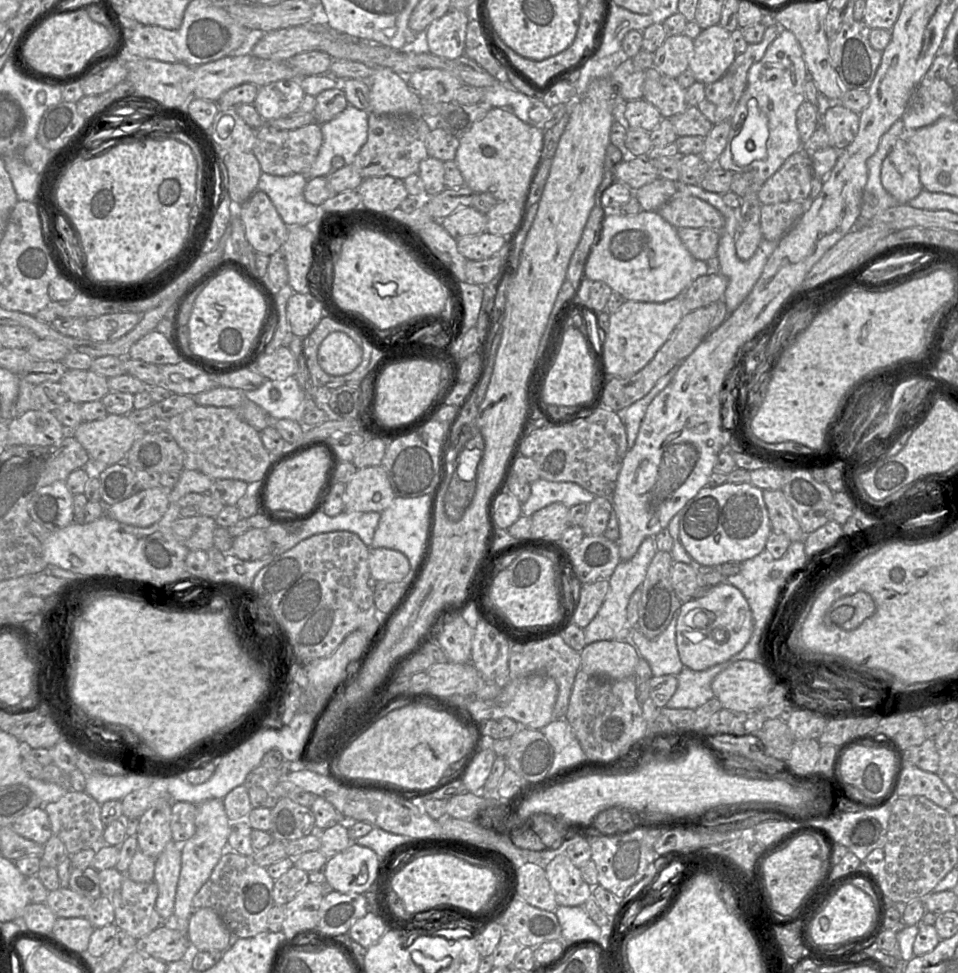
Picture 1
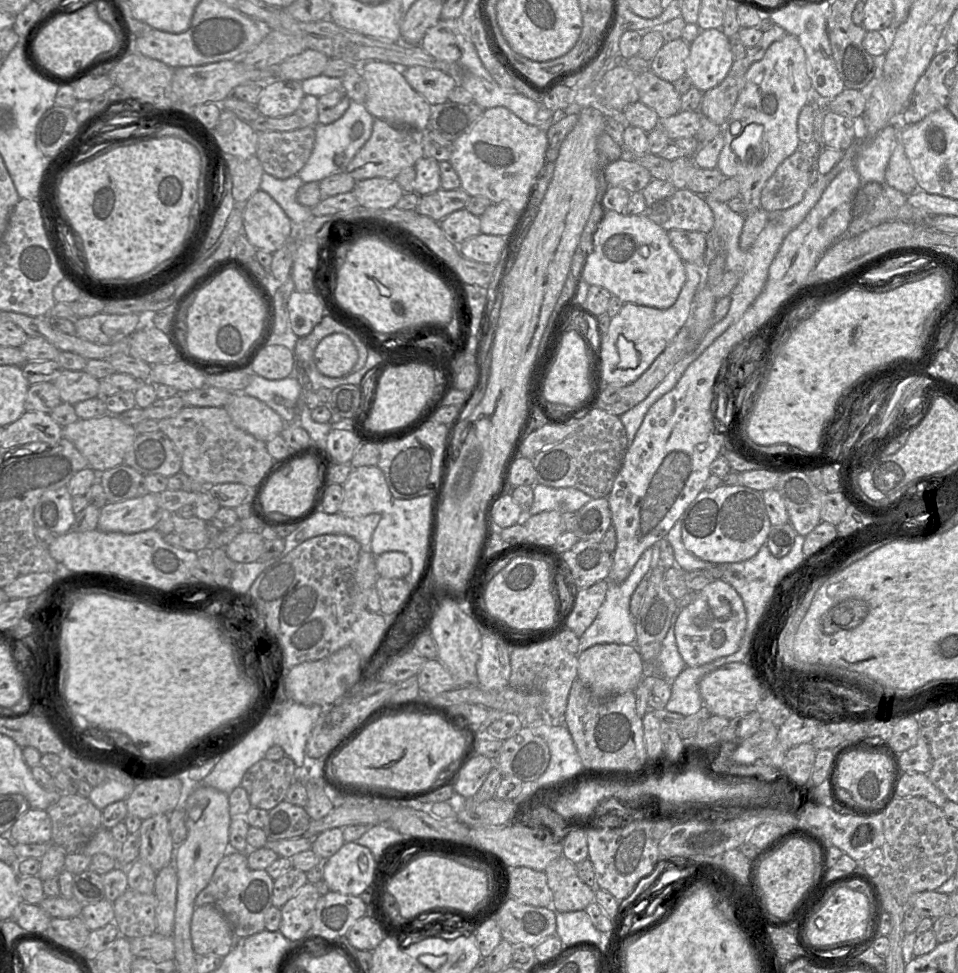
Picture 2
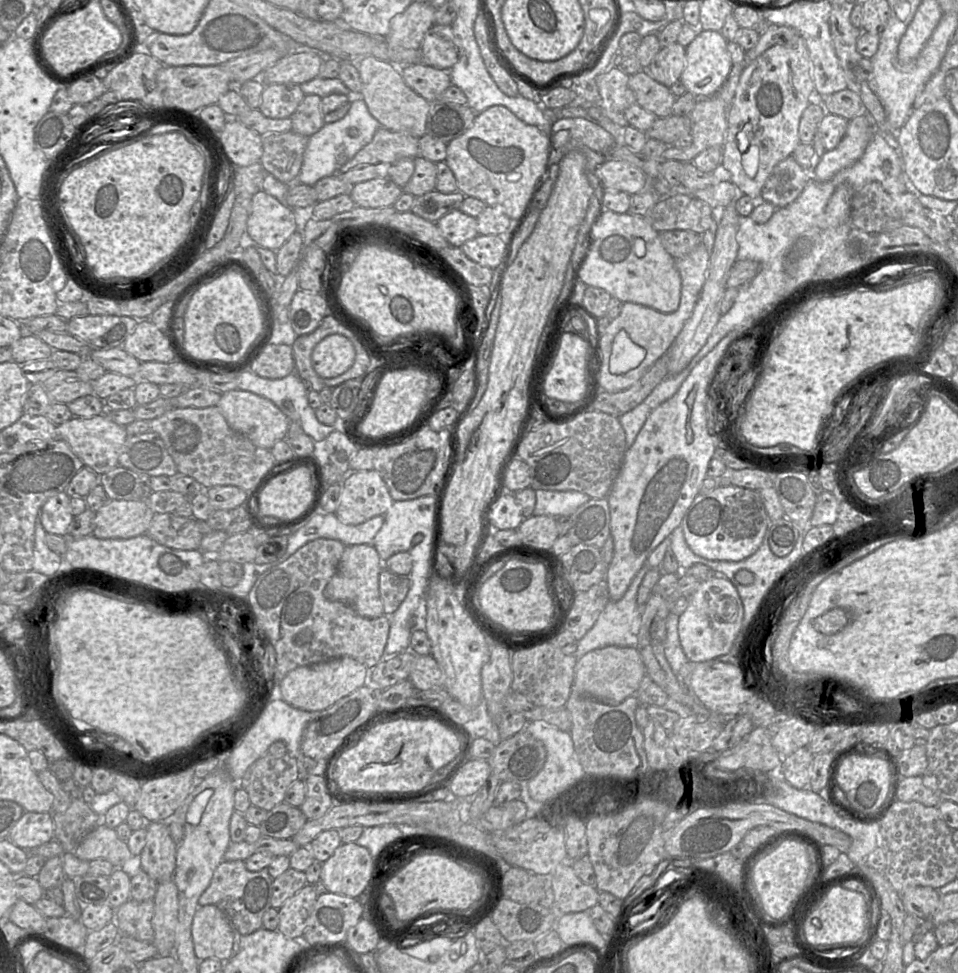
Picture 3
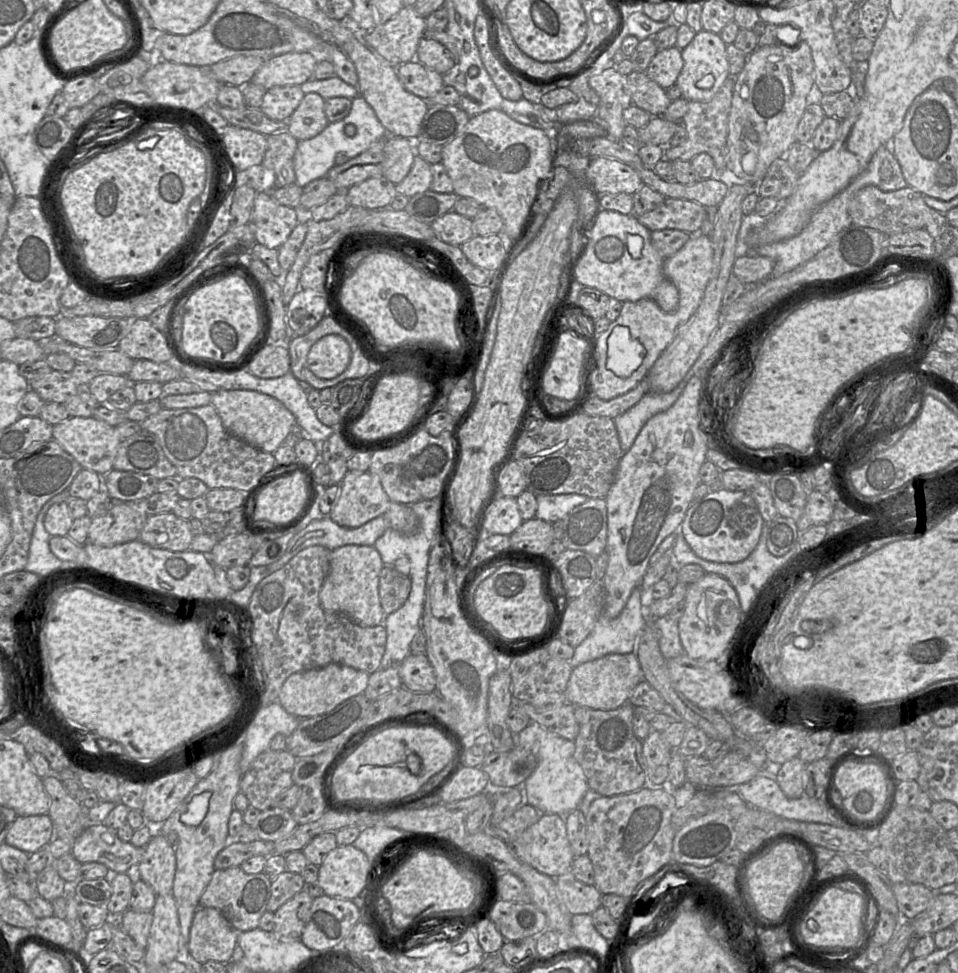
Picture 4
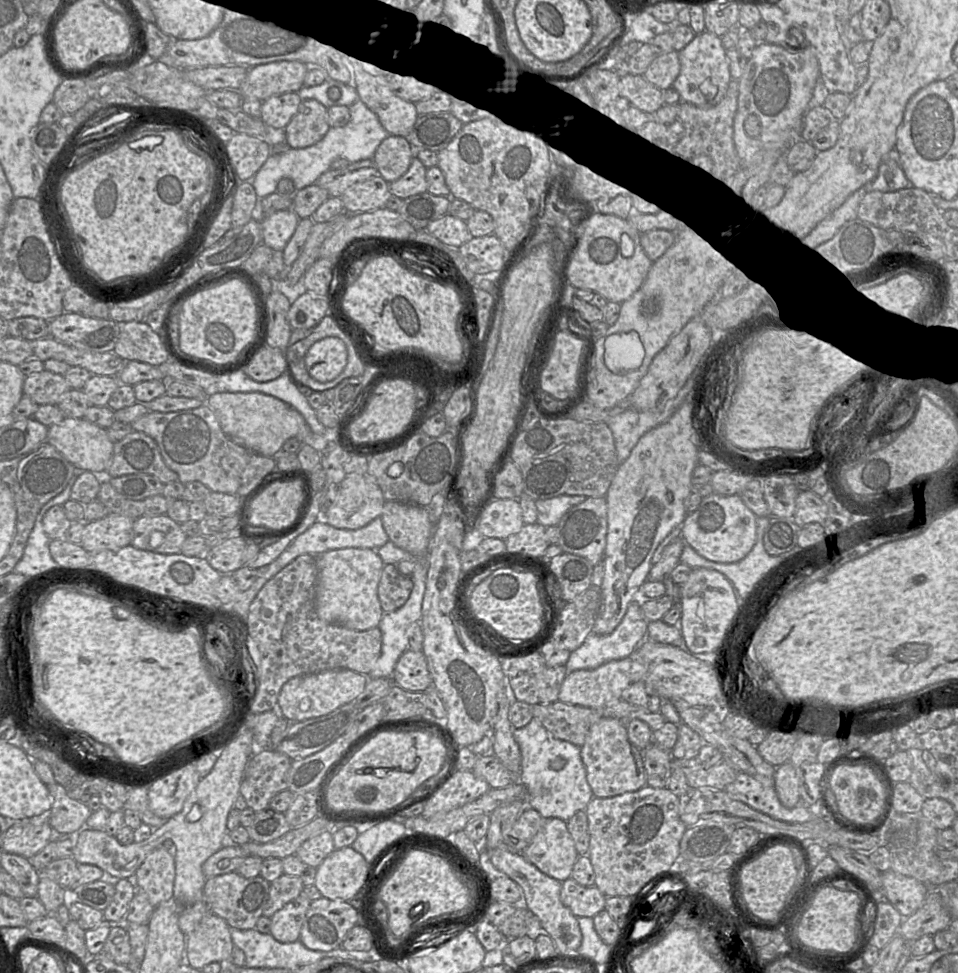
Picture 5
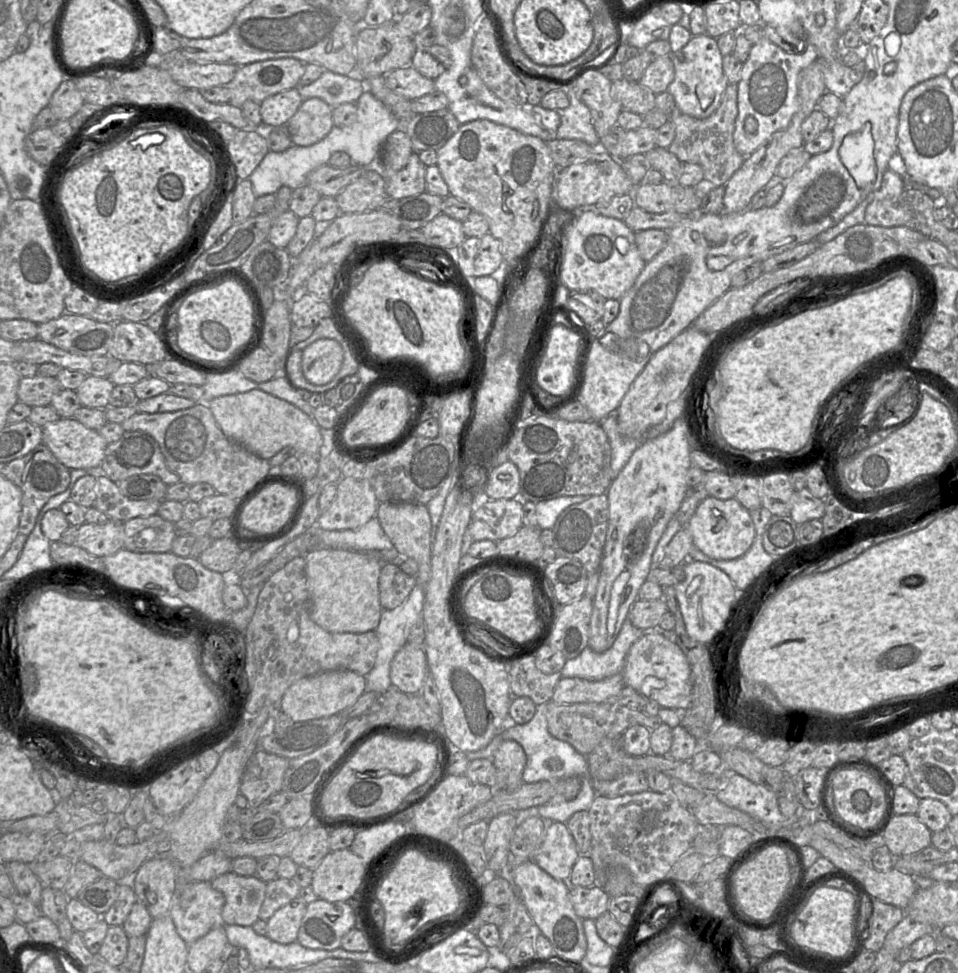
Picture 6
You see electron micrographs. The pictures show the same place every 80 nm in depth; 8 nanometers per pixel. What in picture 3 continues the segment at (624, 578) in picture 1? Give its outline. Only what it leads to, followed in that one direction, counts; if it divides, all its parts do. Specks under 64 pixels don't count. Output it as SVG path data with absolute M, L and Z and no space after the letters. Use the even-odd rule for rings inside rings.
M646 560L633 578L624 596L618 601L610 600L607 603L593 627L578 641L577 650L574 653L577 660L592 650L607 646L637 647L642 615L642 608L637 604L637 592L648 570L649 565Z

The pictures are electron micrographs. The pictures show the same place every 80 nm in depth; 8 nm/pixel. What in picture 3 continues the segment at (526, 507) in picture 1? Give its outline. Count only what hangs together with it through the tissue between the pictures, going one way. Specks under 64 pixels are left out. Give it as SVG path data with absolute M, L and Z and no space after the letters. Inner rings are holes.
M535 490L536 505L534 516L571 516L590 497L577 491Z

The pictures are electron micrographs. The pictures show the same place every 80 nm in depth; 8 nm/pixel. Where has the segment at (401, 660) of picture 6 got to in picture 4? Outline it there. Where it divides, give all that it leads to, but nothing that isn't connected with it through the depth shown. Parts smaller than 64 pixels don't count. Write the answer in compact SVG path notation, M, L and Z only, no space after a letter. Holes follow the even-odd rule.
M409 654L400 664L402 685L414 692L436 691L434 669L426 654Z

